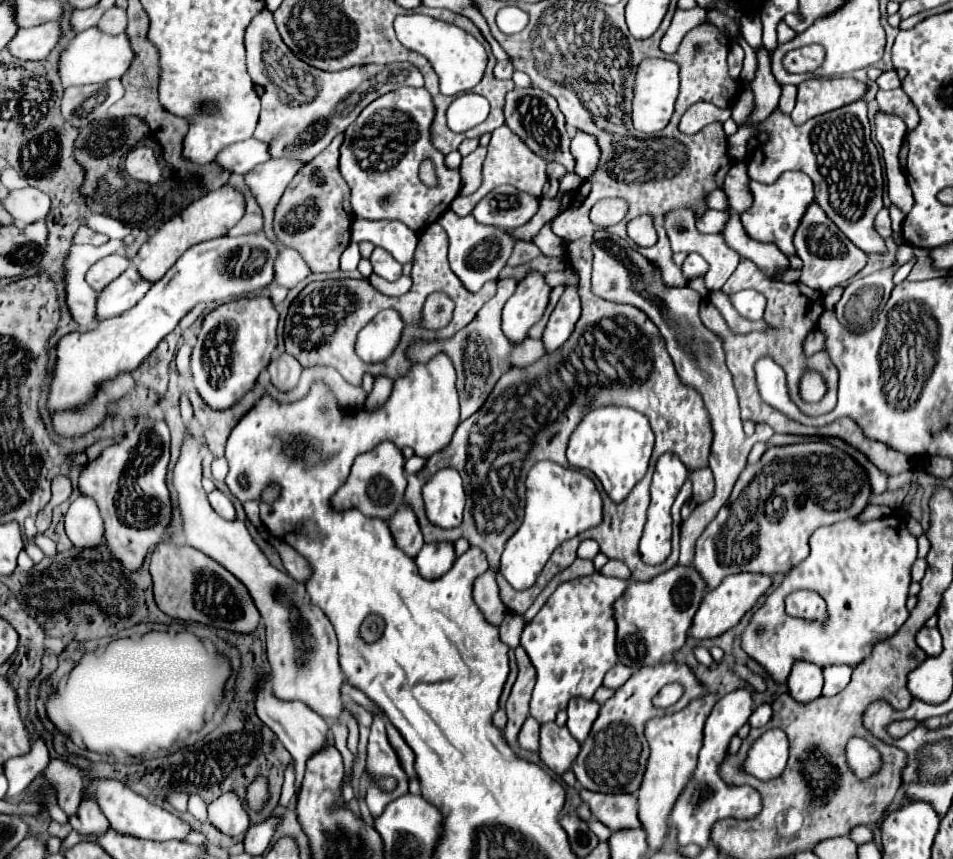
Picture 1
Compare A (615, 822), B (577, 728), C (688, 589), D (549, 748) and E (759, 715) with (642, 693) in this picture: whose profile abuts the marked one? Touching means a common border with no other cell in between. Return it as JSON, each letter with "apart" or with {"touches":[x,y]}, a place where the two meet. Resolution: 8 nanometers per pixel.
{"A":{"touches":[606,792]},"B":{"touches":[592,724]},"C":{"touches":[652,665]},"D":{"touches":[575,757]},"E":"apart"}

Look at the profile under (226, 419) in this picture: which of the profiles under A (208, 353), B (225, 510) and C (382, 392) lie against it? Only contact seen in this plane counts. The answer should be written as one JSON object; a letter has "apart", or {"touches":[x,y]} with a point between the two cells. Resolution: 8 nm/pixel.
{"A":{"touches":[223,409]},"B":"apart","C":"apart"}

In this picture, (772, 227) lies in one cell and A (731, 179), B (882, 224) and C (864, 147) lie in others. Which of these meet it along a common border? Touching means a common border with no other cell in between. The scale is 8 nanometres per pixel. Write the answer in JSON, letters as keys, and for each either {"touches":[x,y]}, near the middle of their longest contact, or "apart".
{"A":{"touches":[751,198]},"B":"apart","C":{"touches":[783,173]}}

